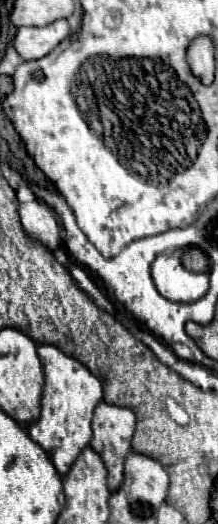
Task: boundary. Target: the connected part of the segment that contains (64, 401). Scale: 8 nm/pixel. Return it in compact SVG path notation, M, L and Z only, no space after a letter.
M40 345L38 357L44 369L44 391L42 391L42 413L40 419L30 423L28 435L44 447L48 457L60 475L66 475L74 459L92 439L92 413L94 407L102 401L102 381L92 375L78 359L62 353L54 345Z

